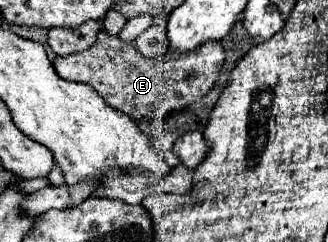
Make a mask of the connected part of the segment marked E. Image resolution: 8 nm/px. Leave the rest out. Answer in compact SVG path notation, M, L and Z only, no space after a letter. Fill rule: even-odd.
M100 30L94 46L84 52L56 58L54 68L64 80L94 86L112 108L130 114L132 120L142 122L150 118L160 126L168 112L200 100L214 86L222 62L224 50L220 42L204 42L204 46L200 46L200 50L192 50L192 54L176 54L176 50L170 50L156 62L142 56L132 42L124 42L120 36Z

